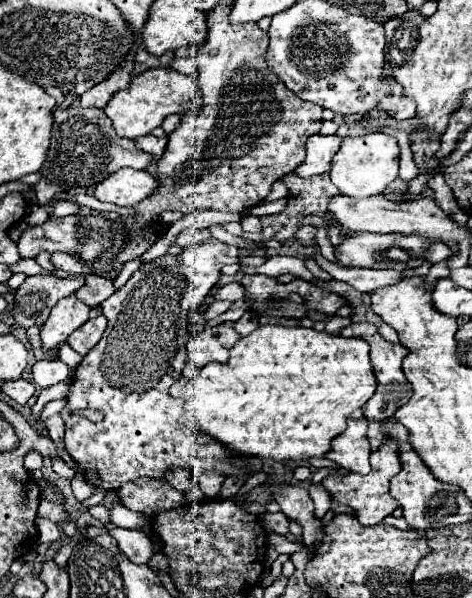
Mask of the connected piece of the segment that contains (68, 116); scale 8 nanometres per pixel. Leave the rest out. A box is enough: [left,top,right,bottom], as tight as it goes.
[35,107,151,205]

